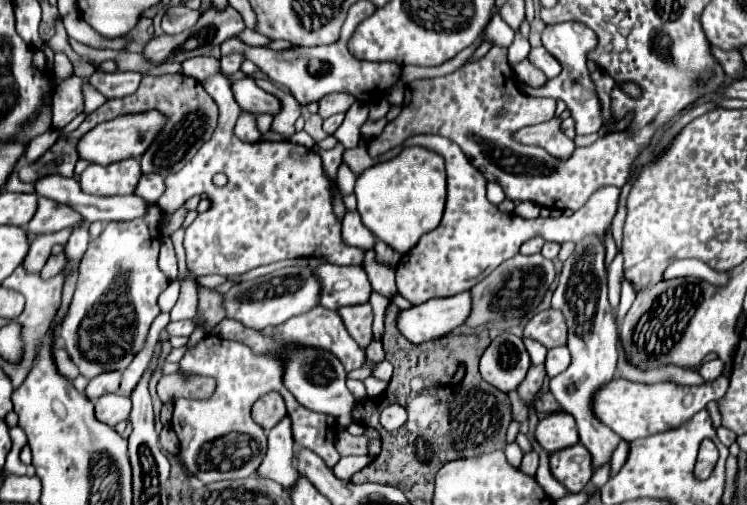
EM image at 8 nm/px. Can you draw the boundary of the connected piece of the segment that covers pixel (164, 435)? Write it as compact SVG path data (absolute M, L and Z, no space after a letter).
M163 426L159 435L159 442L162 450L177 455L179 453L179 440L173 430L169 426Z

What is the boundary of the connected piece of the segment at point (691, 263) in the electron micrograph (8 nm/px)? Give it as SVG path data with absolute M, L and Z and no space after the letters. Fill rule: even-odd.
M685 258L685 260L675 260L663 274L663 278L679 278L679 276L699 276L703 280L715 282L717 286L723 286L725 274L723 272L715 272L713 268L709 268L705 262L695 260L695 258Z

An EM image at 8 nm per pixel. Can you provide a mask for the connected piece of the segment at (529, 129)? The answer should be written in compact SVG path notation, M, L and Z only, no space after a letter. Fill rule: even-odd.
M555 116L549 122L535 124L521 128L515 132L515 140L519 144L529 144L529 146L539 146L545 148L549 154L557 158L569 158L571 152L575 150L575 144L571 138L567 138L561 130L561 118Z

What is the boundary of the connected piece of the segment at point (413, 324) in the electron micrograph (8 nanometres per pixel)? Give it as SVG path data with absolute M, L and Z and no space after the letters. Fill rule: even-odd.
M461 292L461 294L451 296L451 298L427 300L423 304L419 304L419 306L399 310L397 328L411 344L423 344L423 342L435 340L439 336L445 336L449 330L461 326L465 322L465 318L469 316L469 310L471 310L471 294L469 292Z

